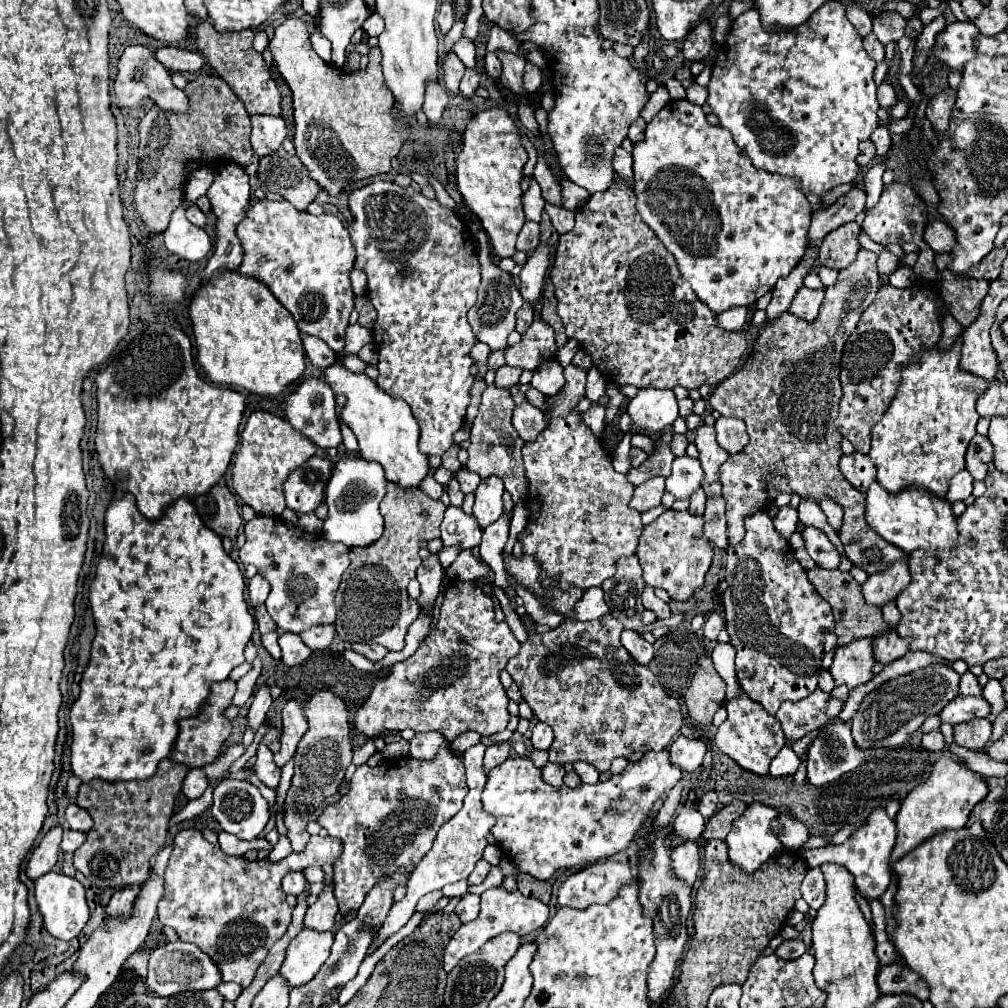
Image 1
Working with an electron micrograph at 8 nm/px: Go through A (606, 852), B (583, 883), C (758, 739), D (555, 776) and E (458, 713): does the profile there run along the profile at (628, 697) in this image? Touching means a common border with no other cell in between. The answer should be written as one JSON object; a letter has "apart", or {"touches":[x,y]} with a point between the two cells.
{"A":{"touches":[654,750]},"B":"apart","C":"apart","D":{"touches":[555,762]},"E":{"touches":[513,656]}}

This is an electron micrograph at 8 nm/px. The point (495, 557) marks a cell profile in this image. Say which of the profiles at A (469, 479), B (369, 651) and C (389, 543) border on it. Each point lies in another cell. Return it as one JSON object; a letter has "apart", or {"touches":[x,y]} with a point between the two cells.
{"A":"apart","B":"apart","C":"apart"}

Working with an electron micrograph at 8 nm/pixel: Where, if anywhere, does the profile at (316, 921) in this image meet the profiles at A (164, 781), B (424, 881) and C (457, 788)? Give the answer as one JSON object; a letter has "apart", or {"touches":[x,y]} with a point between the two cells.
{"A":"apart","B":"apart","C":{"touches":[335,896]}}

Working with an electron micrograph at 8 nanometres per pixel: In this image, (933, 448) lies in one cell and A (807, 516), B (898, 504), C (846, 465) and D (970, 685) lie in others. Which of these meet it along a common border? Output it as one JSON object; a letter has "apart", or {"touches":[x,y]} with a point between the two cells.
{"A":"apart","B":{"touches":[909,488]},"C":{"touches":[874,465]},"D":"apart"}

